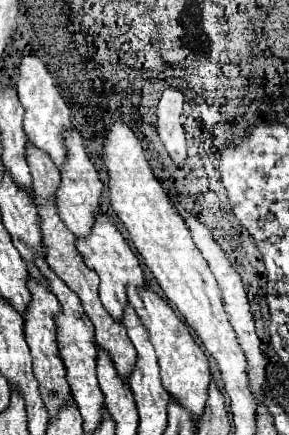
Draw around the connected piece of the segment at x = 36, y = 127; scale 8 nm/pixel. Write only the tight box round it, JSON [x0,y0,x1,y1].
[16,57,72,167]

